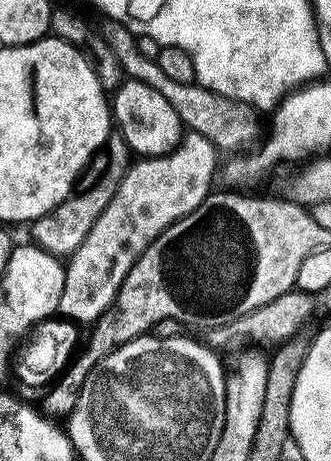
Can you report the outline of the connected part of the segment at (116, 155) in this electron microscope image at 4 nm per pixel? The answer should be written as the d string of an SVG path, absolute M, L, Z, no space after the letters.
M113 133L108 136L107 151L108 164L105 165L104 172L97 177L93 187L88 187L85 191L77 190L68 198L63 199L49 215L43 215L42 218L31 224L30 230L36 237L35 246L40 247L43 251L48 251L51 255L68 257L73 251L79 249L82 241L86 241L86 237L92 226L98 221L98 217L102 217L104 210L117 198L116 190L122 187L124 174L128 172L130 166L130 158L128 159L130 148L122 134Z

